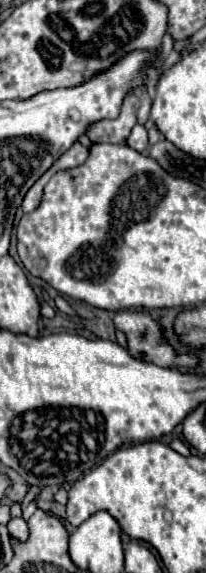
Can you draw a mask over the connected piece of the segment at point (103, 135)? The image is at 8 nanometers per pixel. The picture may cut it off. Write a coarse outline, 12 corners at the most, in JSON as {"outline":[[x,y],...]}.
{"outline":[[129,94],[117,120],[91,126],[91,142],[125,144],[137,124],[137,96]]}

